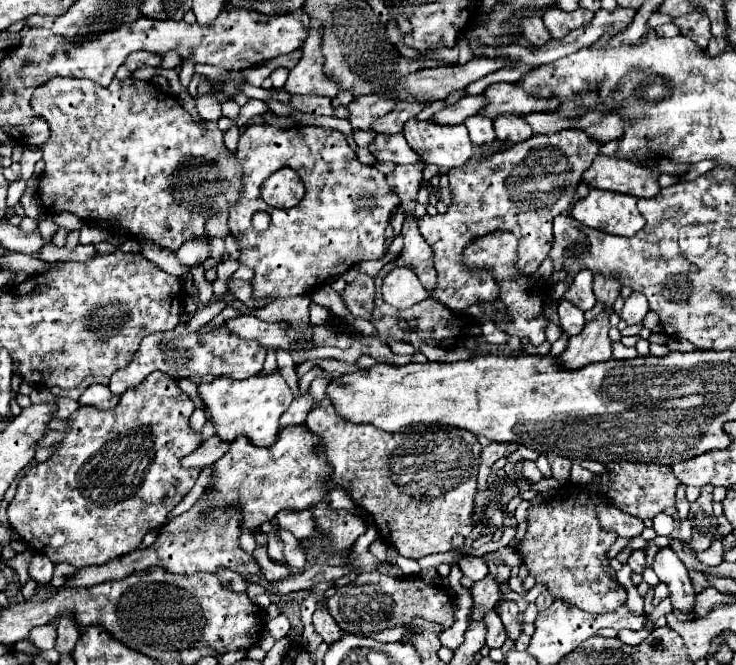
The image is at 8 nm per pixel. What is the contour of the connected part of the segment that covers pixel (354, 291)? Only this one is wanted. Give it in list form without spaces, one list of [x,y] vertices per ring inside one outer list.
[[[359,273],[357,279],[343,289],[341,299],[345,301],[353,319],[371,321],[373,307],[375,307],[375,303],[373,303],[373,299],[375,299],[375,281],[373,281],[373,277]]]

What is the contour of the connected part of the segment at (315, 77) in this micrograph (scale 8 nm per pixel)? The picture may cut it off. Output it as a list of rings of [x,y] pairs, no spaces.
[[[311,19],[309,23],[309,39],[303,43],[301,51],[303,57],[289,71],[289,79],[285,83],[285,91],[291,95],[327,95],[335,97],[339,93],[337,83],[325,77],[323,73],[323,53],[321,53],[321,41],[323,41],[323,24],[318,19]]]

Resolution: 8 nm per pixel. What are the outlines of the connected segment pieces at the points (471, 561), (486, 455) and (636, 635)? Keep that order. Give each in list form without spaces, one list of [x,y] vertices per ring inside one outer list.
[[[461,557],[459,559],[459,567],[463,571],[465,577],[477,581],[477,579],[483,579],[489,571],[487,571],[487,563],[479,557]]]
[[[489,443],[481,448],[481,463],[478,469],[477,491],[488,488],[487,479],[491,465],[499,461],[501,457],[509,457],[513,451],[517,451],[515,443]]]
[[[645,626],[639,631],[631,631],[629,629],[622,629],[618,632],[617,638],[619,638],[625,645],[635,646],[645,640],[652,630]]]

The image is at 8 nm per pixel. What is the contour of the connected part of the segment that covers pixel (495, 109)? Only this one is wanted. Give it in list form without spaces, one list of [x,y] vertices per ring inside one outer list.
[[[495,83],[485,89],[485,97],[489,105],[481,111],[485,117],[497,117],[501,113],[539,113],[539,111],[557,111],[557,97],[543,99],[537,95],[525,93],[521,85],[513,83]]]

